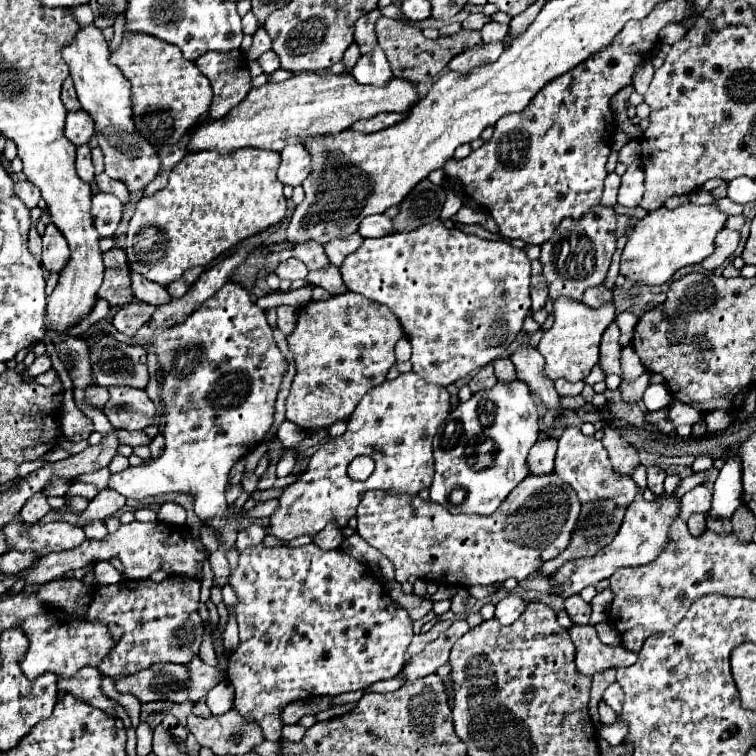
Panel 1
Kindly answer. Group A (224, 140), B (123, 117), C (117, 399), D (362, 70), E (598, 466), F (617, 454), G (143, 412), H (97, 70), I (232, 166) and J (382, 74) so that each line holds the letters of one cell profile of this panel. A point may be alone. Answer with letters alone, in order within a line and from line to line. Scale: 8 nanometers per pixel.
A
B H
C G
D J
E
F
I

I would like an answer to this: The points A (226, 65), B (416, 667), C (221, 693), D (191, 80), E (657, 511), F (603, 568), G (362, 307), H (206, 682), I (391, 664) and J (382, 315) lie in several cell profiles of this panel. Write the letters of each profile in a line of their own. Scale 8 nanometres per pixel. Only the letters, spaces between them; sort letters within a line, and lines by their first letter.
A
B
C
D
E F
G J
H
I

